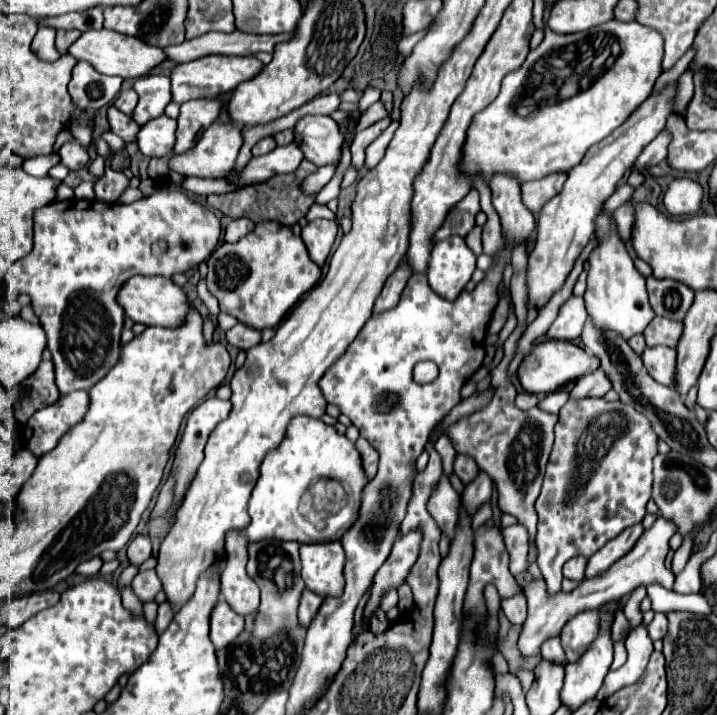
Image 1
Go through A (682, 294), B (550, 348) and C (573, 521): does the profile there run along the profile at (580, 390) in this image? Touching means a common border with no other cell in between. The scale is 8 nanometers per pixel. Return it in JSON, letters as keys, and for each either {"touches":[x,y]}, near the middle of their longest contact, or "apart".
{"A":"apart","B":{"touches":[585,374]},"C":{"touches":[586,396]}}

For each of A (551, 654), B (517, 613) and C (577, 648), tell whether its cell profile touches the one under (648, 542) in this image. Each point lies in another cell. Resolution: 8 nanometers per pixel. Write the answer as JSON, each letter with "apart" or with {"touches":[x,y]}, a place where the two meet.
{"A":{"touches":[543,642]},"B":{"touches":[526,610]},"C":{"touches":[575,615]}}

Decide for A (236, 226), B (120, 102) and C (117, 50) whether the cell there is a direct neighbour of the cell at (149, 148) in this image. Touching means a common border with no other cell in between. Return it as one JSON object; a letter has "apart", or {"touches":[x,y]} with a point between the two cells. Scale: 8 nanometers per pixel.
{"A":"apart","B":"apart","C":"apart"}

